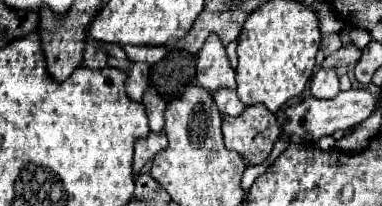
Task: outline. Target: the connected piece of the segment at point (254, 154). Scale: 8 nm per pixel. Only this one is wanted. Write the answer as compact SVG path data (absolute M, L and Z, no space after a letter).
M264 105L246 107L240 117L224 117L224 143L238 151L248 163L262 163L280 137L280 127L272 111Z

